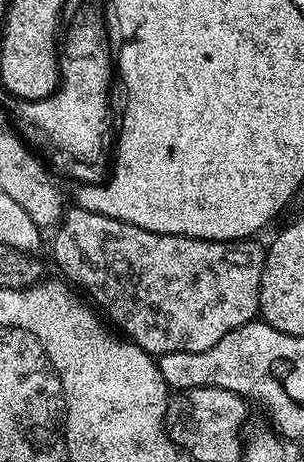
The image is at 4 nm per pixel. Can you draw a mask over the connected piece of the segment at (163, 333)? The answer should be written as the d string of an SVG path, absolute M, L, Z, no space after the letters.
M76 206L64 210L53 234L55 240L51 243L51 251L55 254L60 273L64 275L60 276L80 292L88 291L92 299L90 302L108 320L111 318L110 322L126 338L148 351L152 357L169 353L201 353L205 349L213 349L213 345L217 345L225 333L245 326L259 315L261 273L265 258L264 244L255 243L259 241L222 243L212 239L153 233L149 229L137 229L137 225L105 217L101 213L89 213Z

